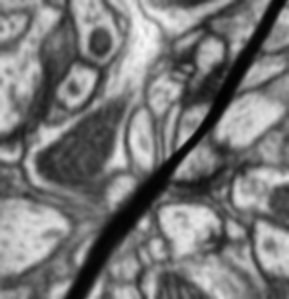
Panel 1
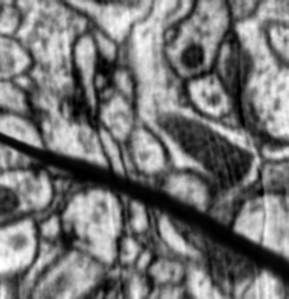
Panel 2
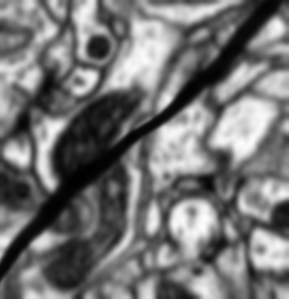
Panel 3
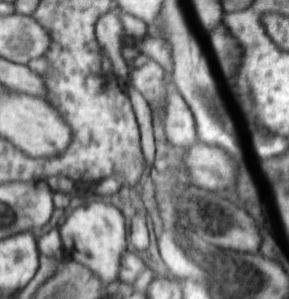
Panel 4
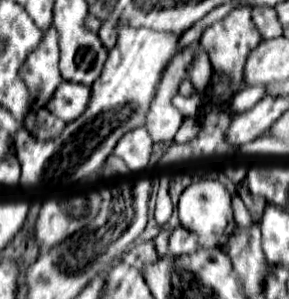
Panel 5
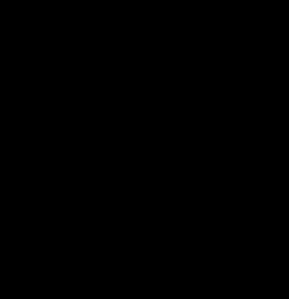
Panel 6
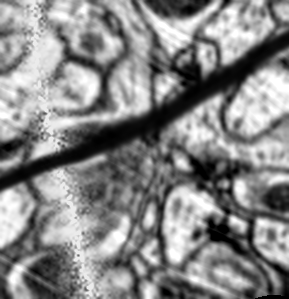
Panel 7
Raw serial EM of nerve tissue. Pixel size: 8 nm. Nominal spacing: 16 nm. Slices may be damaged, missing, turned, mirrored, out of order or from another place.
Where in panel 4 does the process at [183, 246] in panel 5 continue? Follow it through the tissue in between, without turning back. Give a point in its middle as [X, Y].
[132, 266]

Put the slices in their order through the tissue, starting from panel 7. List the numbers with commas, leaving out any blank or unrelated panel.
7, 4, 2, 1, 3, 5

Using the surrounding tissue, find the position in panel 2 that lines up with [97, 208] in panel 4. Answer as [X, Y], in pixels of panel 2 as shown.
[95, 194]

